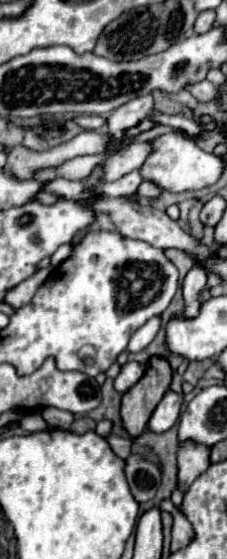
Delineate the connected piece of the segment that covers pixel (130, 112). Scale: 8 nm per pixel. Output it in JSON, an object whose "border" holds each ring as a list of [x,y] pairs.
{"border":[[[152,94],[150,96],[140,96],[140,98],[134,98],[130,102],[126,102],[124,106],[118,106],[112,114],[108,114],[108,126],[110,126],[110,134],[116,138],[116,142],[112,144],[112,148],[108,152],[114,152],[118,150],[118,138],[124,134],[124,130],[136,126],[150,110],[154,108],[154,98]]]}

